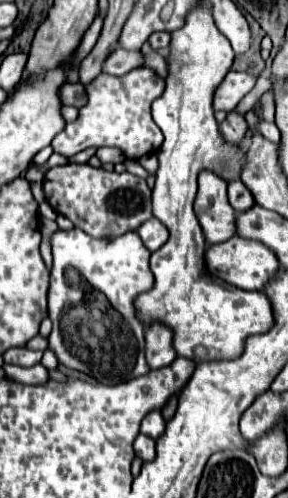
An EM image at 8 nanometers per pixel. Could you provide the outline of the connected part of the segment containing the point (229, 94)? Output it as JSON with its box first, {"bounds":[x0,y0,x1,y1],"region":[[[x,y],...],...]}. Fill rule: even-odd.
{"bounds":[214,71,256,113],"region":[[[230,71],[222,81],[222,85],[216,89],[214,109],[230,113],[240,103],[240,99],[244,99],[244,95],[252,91],[254,85],[256,85],[256,77],[252,77],[250,73]]]}

